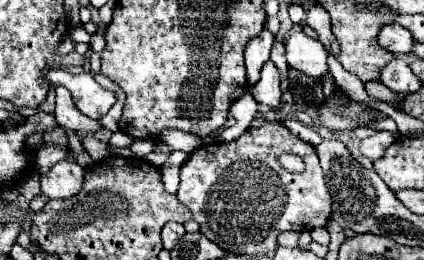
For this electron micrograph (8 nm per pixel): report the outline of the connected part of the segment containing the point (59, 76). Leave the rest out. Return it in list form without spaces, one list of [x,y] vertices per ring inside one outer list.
[[[51,69],[46,75],[50,84],[65,85],[71,95],[73,101],[77,105],[77,109],[91,117],[91,119],[99,119],[103,117],[115,103],[115,95],[107,89],[103,89],[91,73],[79,73],[79,75],[71,75],[67,71],[61,69]]]

